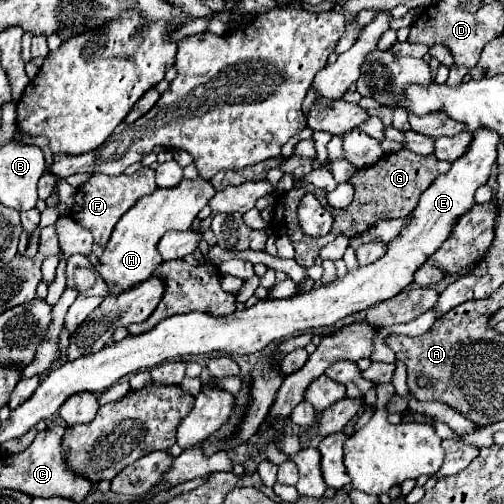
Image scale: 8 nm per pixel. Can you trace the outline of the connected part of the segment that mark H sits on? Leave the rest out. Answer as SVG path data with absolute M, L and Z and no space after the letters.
M202 177L194 181L184 179L176 189L156 189L152 195L142 197L124 217L120 217L110 235L110 241L98 257L98 265L94 265L98 275L108 285L108 295L120 295L152 277L156 267L162 263L162 257L156 249L162 235L170 229L188 229L200 209L212 199L212 195L214 187L210 185L210 181Z

